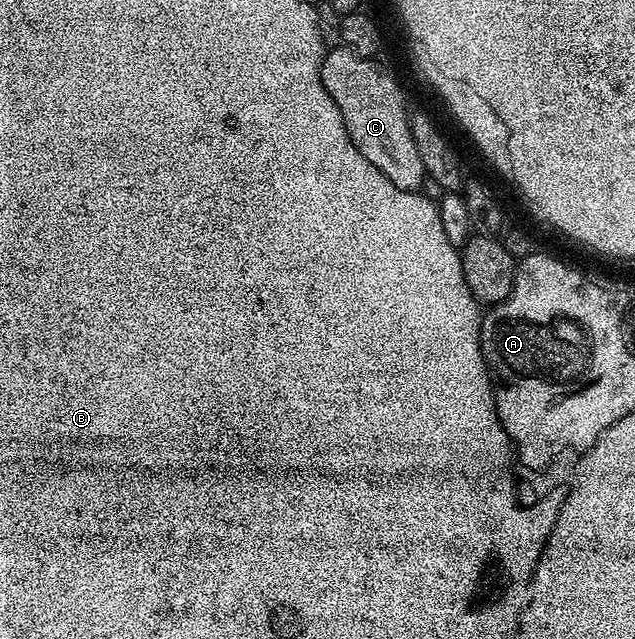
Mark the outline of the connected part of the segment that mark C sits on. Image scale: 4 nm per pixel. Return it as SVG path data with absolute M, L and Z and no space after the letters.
M337 45L334 51L326 50L321 60L321 80L323 89L331 93L331 101L339 105L339 113L343 113L343 125L359 153L391 181L404 191L417 191L421 182L426 182L425 166L419 157L419 149L415 149L415 137L407 123L406 117L401 114L401 99L398 98L397 87L394 87L394 76L388 74L381 67L376 67L373 59L365 59L355 54L344 45Z

